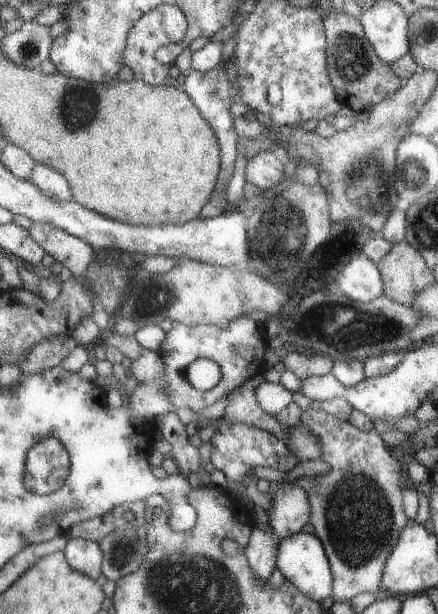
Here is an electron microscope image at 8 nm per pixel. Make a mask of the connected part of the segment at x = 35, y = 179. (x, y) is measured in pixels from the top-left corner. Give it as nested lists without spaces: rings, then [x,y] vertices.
[[[35,163],[32,170],[30,182],[38,186],[48,198],[58,202],[70,202],[73,199],[73,192],[66,176],[62,176],[58,170],[46,166],[46,164]]]

